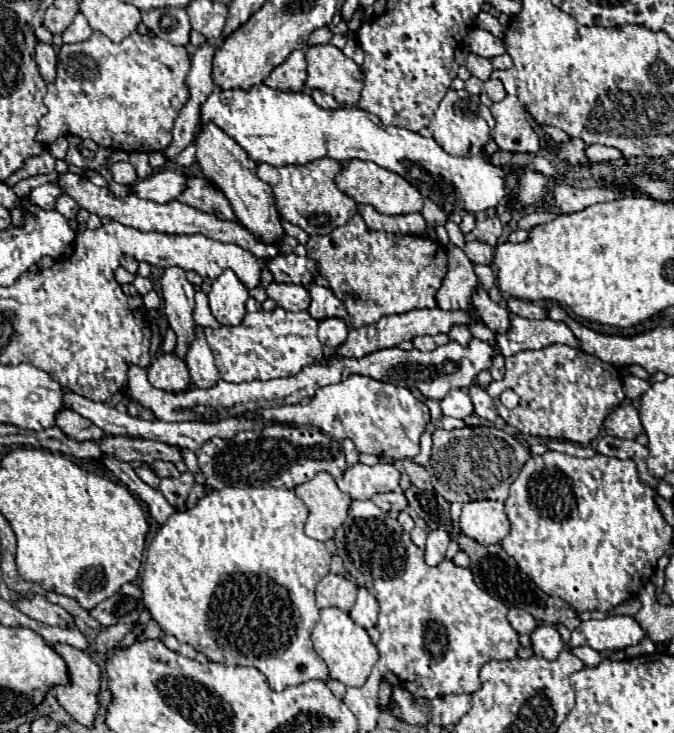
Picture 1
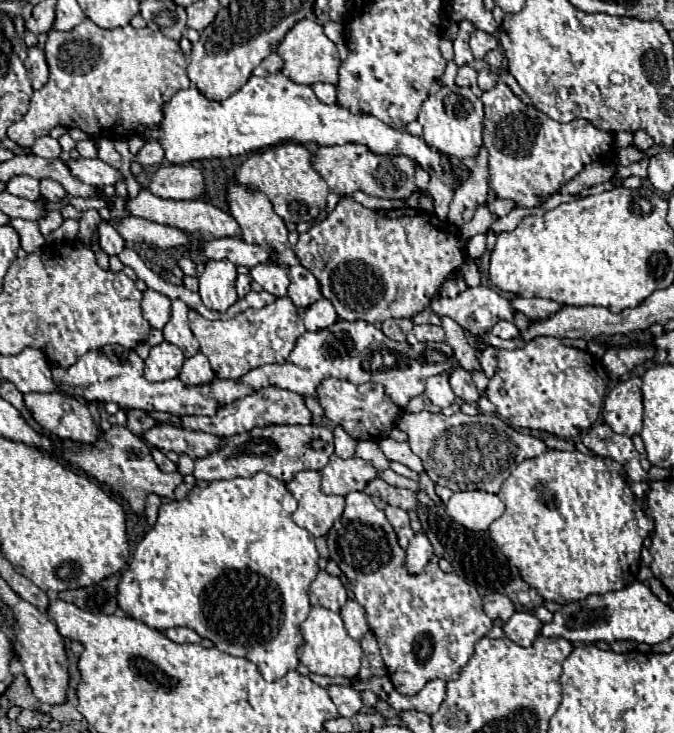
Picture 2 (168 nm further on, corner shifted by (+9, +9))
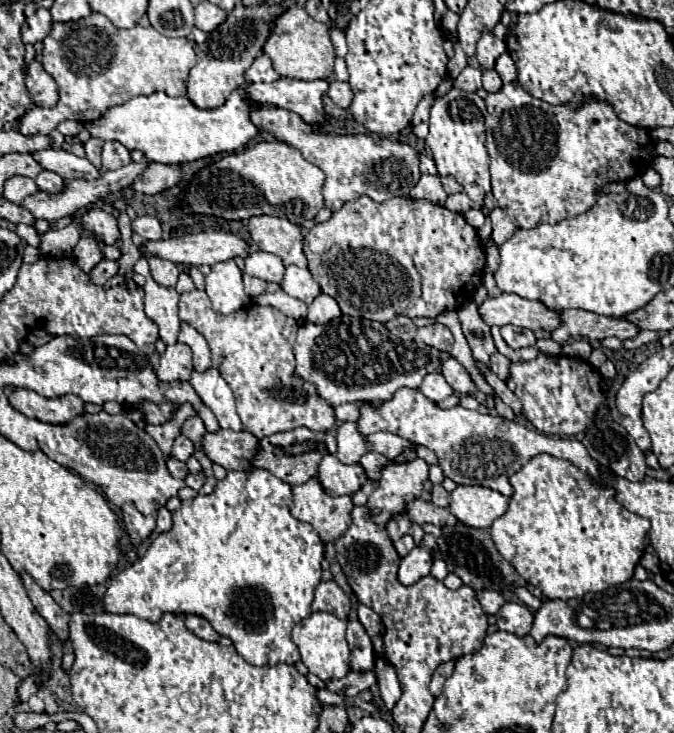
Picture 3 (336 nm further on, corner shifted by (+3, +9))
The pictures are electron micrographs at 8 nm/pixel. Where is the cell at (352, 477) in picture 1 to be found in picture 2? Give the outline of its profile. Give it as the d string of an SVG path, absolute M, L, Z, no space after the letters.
M332 456L320 474L322 474L322 492L340 496L346 496L354 490L364 490L364 486L378 476L370 462L360 458L342 460L338 456Z

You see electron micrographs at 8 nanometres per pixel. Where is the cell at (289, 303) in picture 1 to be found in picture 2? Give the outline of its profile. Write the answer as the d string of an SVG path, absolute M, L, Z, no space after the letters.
M268 262L268 264L258 264L254 268L250 268L250 278L254 282L258 282L266 292L282 298L286 296L286 290L290 286L288 280L288 272L284 266Z

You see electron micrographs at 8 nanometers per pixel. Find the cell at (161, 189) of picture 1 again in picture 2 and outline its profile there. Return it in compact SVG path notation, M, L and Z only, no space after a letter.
M70 158L64 162L66 168L72 172L72 176L76 176L78 180L82 180L84 184L92 184L92 186L112 186L116 184L122 176L116 168L104 164L102 160L94 158L94 160L88 160L88 158Z

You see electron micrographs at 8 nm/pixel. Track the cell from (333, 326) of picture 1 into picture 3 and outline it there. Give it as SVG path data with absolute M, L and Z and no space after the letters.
M320 294L318 298L314 298L314 302L308 306L308 316L306 320L312 324L328 324L330 320L342 316L336 300L328 294Z

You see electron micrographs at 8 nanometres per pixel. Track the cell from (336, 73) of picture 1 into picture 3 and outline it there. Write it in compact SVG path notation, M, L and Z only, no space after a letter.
M288 4L288 10L278 18L274 24L274 32L264 46L264 52L272 58L274 70L280 76L296 78L296 80L328 80L334 72L334 44L330 40L332 22L318 22L314 20L304 8L296 4Z

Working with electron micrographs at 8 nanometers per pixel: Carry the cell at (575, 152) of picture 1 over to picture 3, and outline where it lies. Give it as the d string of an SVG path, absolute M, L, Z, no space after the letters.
M518 82L504 84L498 92L486 96L486 150L490 154L492 194L500 208L520 228L534 228L540 222L554 224L558 220L586 212L602 194L600 188L608 182L624 182L642 176L652 164L654 142L644 128L634 128L622 122L608 104L588 102L582 108L552 106L532 98Z

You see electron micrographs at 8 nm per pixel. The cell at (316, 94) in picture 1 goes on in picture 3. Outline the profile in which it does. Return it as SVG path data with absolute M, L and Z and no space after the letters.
M332 80L330 82L330 88L328 88L328 96L332 98L332 102L340 108L348 108L350 102L352 102L352 90L348 86L348 82L338 82L338 80Z

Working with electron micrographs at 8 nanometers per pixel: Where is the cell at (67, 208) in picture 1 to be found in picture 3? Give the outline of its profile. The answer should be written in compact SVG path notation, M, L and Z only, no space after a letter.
M42 170L36 178L36 184L40 190L50 192L50 194L58 194L64 188L64 180L56 172L50 172L50 170Z

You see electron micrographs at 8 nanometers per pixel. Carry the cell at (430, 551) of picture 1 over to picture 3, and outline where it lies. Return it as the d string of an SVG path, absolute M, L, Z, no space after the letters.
M414 546L400 562L398 580L406 586L418 582L422 576L428 576L432 568L432 552L426 546Z

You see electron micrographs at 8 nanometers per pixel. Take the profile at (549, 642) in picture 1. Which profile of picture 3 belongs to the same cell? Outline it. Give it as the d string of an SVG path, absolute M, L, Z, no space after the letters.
M506 602L500 612L496 614L498 628L516 636L526 636L534 624L534 614L524 604L512 604Z

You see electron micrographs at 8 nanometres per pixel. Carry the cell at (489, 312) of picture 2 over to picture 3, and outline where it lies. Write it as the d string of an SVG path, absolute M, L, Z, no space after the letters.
M500 294L496 298L486 296L478 308L482 320L488 326L506 326L514 324L528 330L554 330L560 322L554 310L548 310L542 302L524 300L518 294Z

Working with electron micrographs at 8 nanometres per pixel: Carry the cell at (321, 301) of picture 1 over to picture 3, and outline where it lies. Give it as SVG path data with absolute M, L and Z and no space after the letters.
M288 266L286 274L284 274L284 292L292 298L298 298L306 304L310 304L318 294L320 294L320 286L318 282L312 278L308 268L298 268L298 266Z

